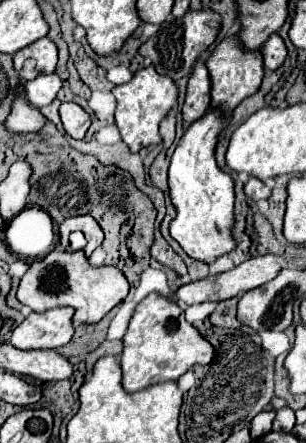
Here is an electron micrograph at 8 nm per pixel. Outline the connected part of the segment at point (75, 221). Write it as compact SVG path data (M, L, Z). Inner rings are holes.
M75 216L75 218L69 218L69 220L65 220L65 222L59 226L61 246L69 246L69 234L75 232L75 230L83 232L85 238L87 238L87 246L83 248L83 252L85 252L85 256L89 258L89 256L93 254L93 250L99 248L101 242L103 242L103 238L105 238L105 236L103 236L103 230L101 230L101 226L95 222L95 218L91 218L91 216Z

